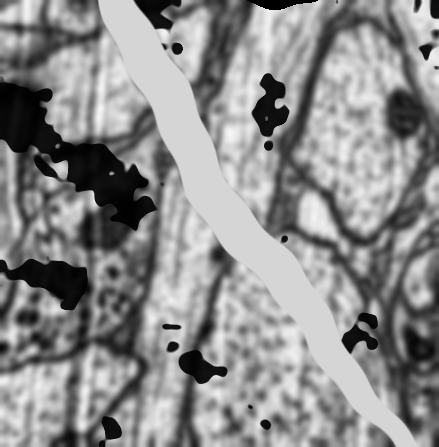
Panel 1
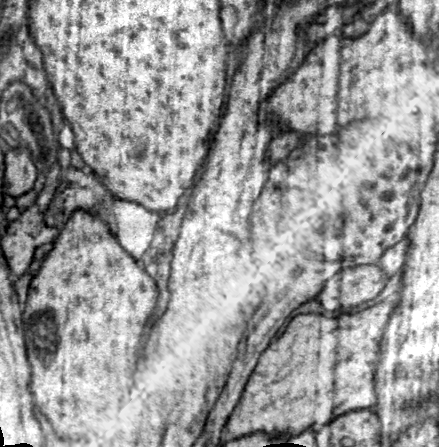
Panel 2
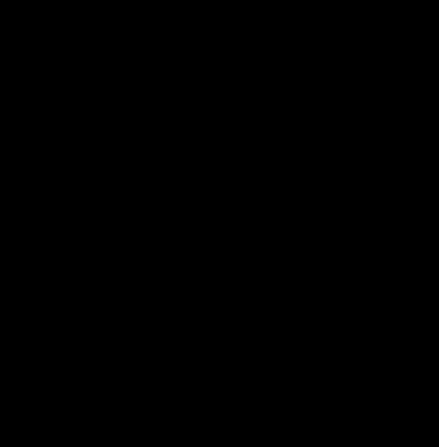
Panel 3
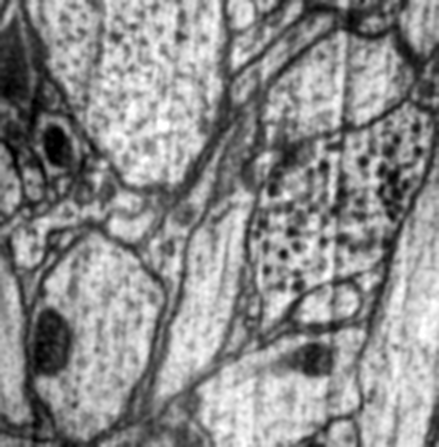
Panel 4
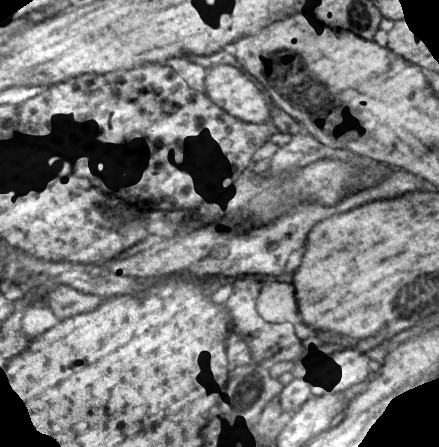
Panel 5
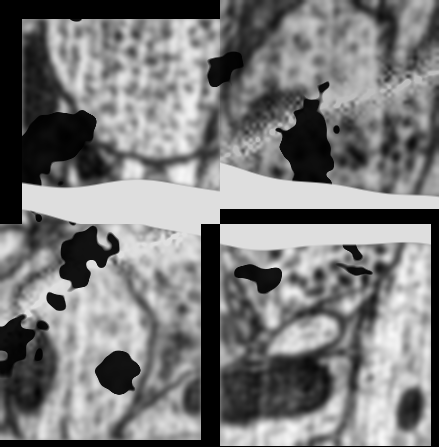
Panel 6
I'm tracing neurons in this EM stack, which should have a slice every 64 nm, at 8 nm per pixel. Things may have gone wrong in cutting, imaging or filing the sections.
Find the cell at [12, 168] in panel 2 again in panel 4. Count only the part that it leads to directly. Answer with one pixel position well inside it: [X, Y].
[35, 187]

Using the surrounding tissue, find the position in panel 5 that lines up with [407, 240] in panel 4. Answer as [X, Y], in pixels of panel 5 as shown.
[130, 58]

